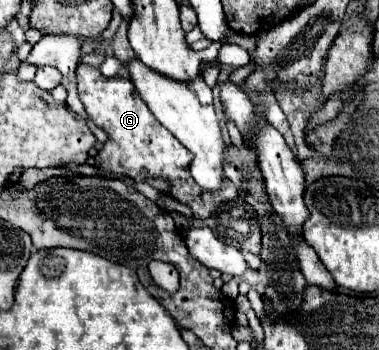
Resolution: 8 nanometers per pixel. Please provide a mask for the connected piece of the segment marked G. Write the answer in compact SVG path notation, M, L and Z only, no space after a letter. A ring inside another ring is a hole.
M79 64L77 68L77 92L79 98L91 116L91 120L107 132L107 142L95 156L95 166L105 172L115 172L133 178L135 182L147 182L161 194L169 194L171 198L187 204L193 210L193 216L205 220L211 212L221 204L229 202L237 196L237 188L223 178L223 188L215 192L203 192L199 184L191 178L189 164L191 152L167 130L163 128L157 118L151 114L147 104L135 94L135 86L127 78L109 78L105 80L99 68L91 68Z

